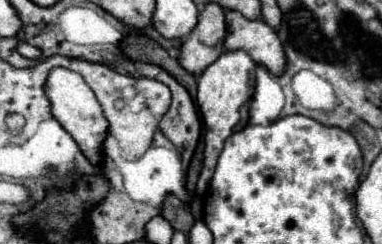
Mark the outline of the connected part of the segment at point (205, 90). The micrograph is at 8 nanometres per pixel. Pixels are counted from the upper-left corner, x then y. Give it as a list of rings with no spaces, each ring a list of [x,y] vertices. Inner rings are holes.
[[[235,50],[235,52],[221,54],[219,60],[207,66],[207,70],[197,80],[195,101],[200,111],[201,121],[205,124],[205,138],[203,138],[205,140],[205,164],[203,164],[199,182],[197,182],[199,196],[203,196],[209,188],[209,182],[213,178],[213,170],[217,166],[217,158],[223,150],[225,140],[249,124],[249,98],[253,98],[255,70],[257,70],[257,64],[249,58],[249,54],[243,50]]]

